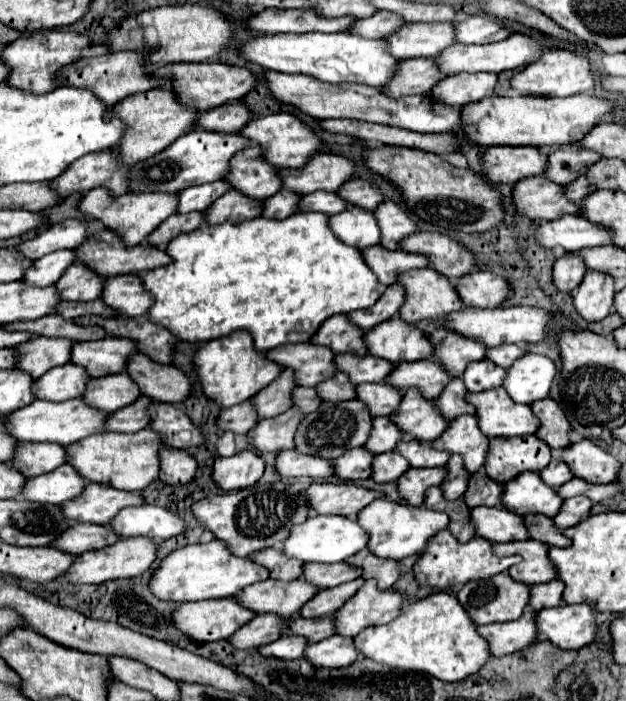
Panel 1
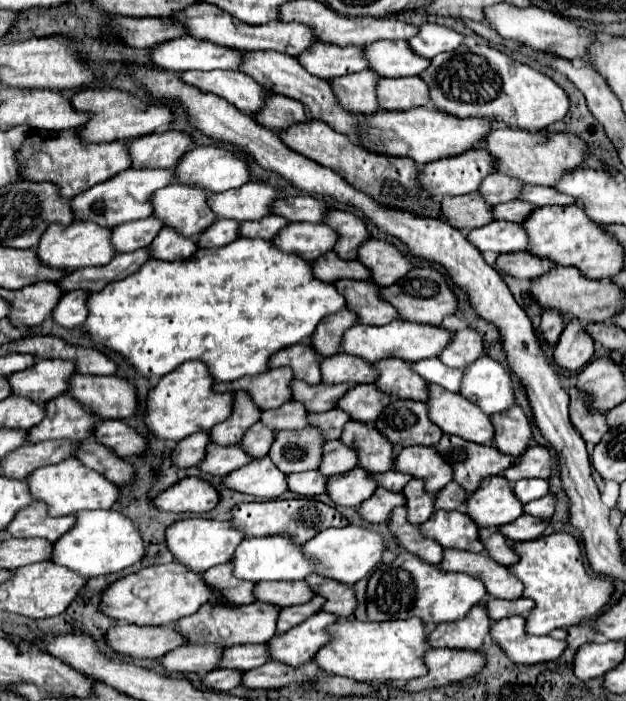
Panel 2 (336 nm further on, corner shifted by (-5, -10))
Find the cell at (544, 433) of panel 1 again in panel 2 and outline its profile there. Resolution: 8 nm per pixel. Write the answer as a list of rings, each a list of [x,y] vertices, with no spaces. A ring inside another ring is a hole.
[[[511,406],[499,414],[491,414],[491,424],[495,428],[493,446],[509,456],[523,454],[531,440],[531,424],[519,406]]]

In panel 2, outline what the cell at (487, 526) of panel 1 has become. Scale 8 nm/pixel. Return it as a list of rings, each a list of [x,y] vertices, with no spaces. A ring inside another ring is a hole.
[[[435,510],[431,518],[417,528],[419,534],[435,540],[443,548],[483,552],[475,522],[471,522],[471,518],[465,518],[465,514],[461,514],[459,510]]]

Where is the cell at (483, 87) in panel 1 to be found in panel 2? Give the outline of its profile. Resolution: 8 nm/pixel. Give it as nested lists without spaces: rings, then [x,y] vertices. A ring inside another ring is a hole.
[[[379,78],[375,84],[379,108],[383,110],[407,110],[415,106],[429,106],[427,84],[417,78]]]

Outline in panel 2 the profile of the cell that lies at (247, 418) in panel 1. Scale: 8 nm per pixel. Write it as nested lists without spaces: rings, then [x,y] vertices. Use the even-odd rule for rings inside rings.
[[[209,432],[191,434],[189,438],[183,438],[171,452],[171,462],[177,468],[189,468],[197,466],[203,460],[205,446],[209,444]]]

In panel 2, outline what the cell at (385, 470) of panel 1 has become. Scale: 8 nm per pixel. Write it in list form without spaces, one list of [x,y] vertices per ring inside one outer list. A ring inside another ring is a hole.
[[[359,468],[327,478],[327,496],[339,506],[359,506],[375,490],[375,482],[371,482],[369,474]]]

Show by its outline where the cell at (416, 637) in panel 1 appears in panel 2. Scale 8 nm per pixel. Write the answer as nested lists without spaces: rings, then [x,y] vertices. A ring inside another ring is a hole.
[[[419,618],[395,620],[395,622],[351,622],[337,620],[327,626],[331,640],[315,654],[315,664],[335,676],[353,678],[359,682],[407,682],[409,678],[423,676],[423,654],[427,646],[427,632]]]

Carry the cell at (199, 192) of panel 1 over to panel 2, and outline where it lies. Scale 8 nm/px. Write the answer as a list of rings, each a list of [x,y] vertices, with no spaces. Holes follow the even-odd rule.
[[[145,218],[139,222],[129,222],[111,230],[111,244],[115,252],[135,252],[139,248],[147,248],[151,240],[163,228],[157,218]]]

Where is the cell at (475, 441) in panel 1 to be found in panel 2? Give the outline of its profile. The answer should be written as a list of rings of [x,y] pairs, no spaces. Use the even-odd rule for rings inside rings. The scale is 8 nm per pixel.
[[[427,446],[401,448],[393,460],[393,468],[411,478],[423,478],[425,492],[429,494],[437,494],[447,482],[451,482],[451,466],[435,454],[435,448]]]

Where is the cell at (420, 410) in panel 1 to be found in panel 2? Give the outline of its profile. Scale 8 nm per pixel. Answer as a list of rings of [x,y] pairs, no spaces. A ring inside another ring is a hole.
[[[349,420],[347,426],[343,426],[343,434],[339,440],[347,446],[353,446],[353,450],[357,452],[357,462],[363,470],[381,474],[393,468],[395,448],[375,428]]]

